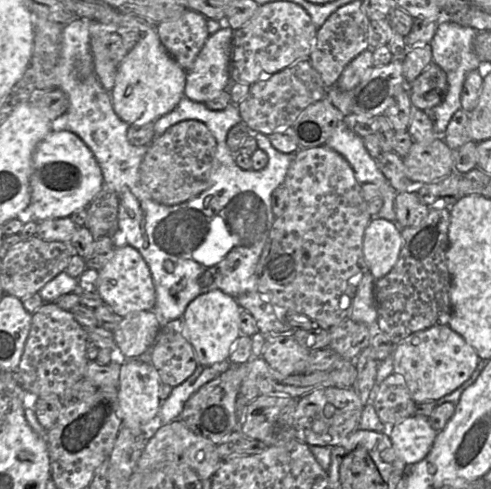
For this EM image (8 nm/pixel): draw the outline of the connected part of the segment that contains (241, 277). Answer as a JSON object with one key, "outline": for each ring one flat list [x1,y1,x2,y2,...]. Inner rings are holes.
{"outline":[[76,18,63,27,60,58,55,67,55,78,56,87,63,90,69,100,69,107,65,113,65,128,76,134,89,147,101,168,103,184,107,184,117,194,119,200,118,230,124,234,126,245,137,249,149,267,156,290,154,310,163,321,167,323,175,319,182,319,192,300,213,290,220,290,234,298,257,291,259,258,275,220,271,207,271,195,278,186,284,185,287,171,295,159,296,153,280,152,273,147,267,135,250,130,250,136,255,138,258,148,267,154,268,164,258,171,242,170,236,164,235,155,226,143,229,130,242,122,237,104,230,102,224,110,213,111,208,109,204,103,183,97,172,111,155,120,155,137,162,135,169,127,181,121,197,120,203,122,214,136,216,152,208,186,203,192,178,205,162,205,152,199,144,188,139,174,141,162,149,145,133,146,129,143,127,130,130,125,121,122,122,120,113,109,109,92,102,87,94,73,89,20],[166,260,173,263,173,273,165,271,164,262]]}

